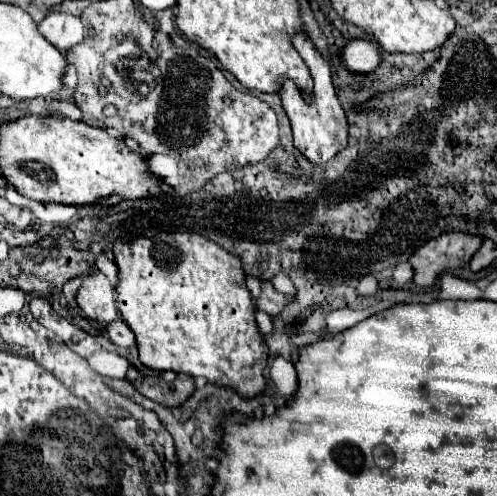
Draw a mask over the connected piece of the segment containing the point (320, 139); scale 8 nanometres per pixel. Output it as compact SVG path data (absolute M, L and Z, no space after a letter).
M295 35L293 39L295 49L299 51L299 55L303 57L303 61L307 63L311 77L315 81L313 87L313 99L311 103L305 103L303 95L299 93L297 85L293 81L283 83L281 89L281 101L283 107L289 115L291 121L291 129L293 129L293 139L295 139L295 147L313 163L313 165L327 165L329 159L333 159L339 151L343 151L343 147L347 147L347 137L349 137L349 127L347 127L347 119L345 119L345 111L335 95L333 83L331 83L331 71L329 65L323 61L323 57L319 55L319 51L313 47L313 43L305 37L305 35Z

